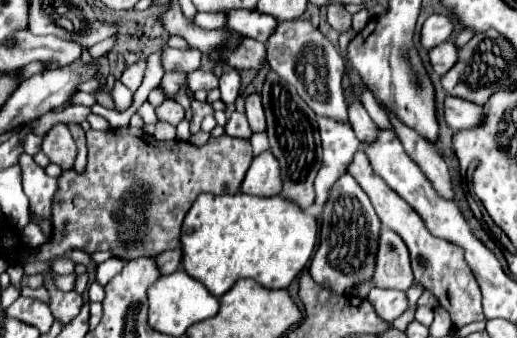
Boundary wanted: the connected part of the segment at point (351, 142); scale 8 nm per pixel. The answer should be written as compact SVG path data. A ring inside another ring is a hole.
M318 117L318 129L322 137L324 159L316 175L314 187L316 187L316 197L320 201L326 199L330 185L334 185L334 181L338 181L342 173L346 173L346 165L360 149L360 141L354 137L350 123L340 123L330 117Z

